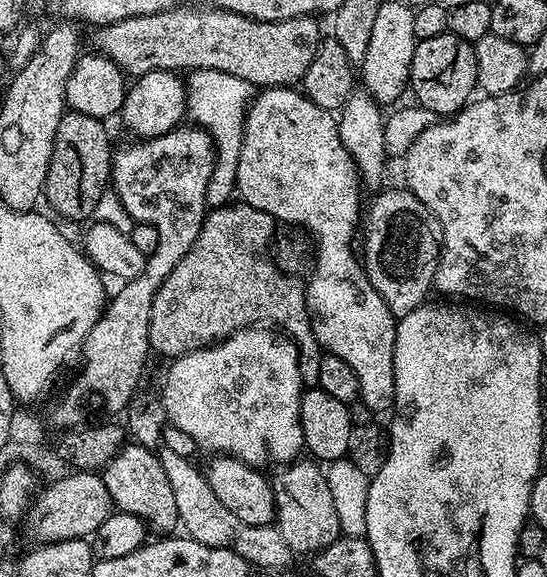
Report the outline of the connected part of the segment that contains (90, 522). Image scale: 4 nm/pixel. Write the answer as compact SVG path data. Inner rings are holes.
M77 471L64 480L43 486L31 502L25 516L26 531L39 544L59 543L93 536L112 513L110 494L101 474Z

